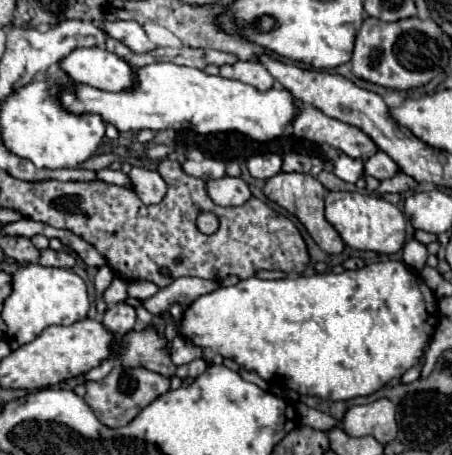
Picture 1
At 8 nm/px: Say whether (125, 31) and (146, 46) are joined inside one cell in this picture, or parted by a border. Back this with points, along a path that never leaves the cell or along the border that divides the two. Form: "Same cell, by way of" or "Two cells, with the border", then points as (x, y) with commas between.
Same cell, by way of (137, 33)

